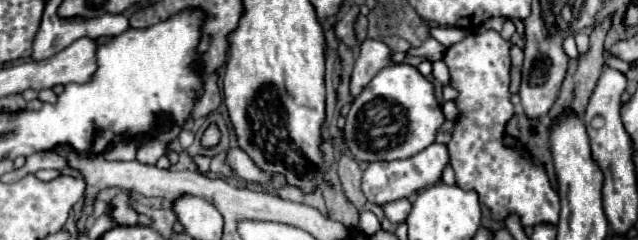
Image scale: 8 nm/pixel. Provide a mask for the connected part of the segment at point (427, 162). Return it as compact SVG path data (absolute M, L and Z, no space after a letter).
M433 142L431 146L427 146L425 150L421 150L419 154L415 154L413 158L407 160L391 160L391 162L371 162L363 174L363 194L367 196L369 202L383 206L387 202L399 200L399 198L409 198L411 194L437 184L441 180L441 174L445 170L445 166L449 164L449 150L445 144L437 144Z

